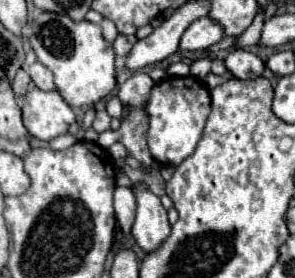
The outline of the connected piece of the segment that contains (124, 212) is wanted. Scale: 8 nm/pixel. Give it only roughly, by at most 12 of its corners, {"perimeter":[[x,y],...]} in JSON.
{"perimeter":[[116,187],[114,211],[124,233],[130,233],[136,199],[128,187]]}

